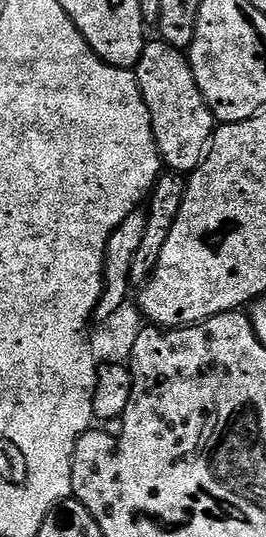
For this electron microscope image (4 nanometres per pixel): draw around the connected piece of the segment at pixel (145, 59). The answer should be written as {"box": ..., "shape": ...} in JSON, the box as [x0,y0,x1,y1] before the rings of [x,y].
{"box":[133,42,217,173],"shape":[[[154,42],[144,46],[133,70],[149,109],[153,137],[162,166],[175,173],[190,173],[202,165],[217,120],[207,108],[207,102],[193,77],[190,58],[165,42]]]}

